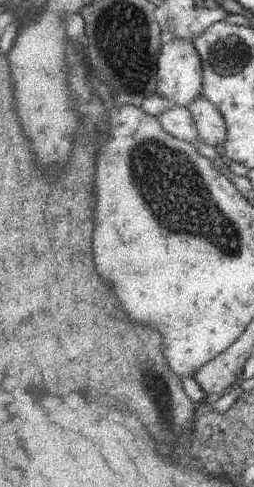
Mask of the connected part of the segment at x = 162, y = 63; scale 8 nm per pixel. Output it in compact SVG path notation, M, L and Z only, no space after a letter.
M165 39L159 54L159 92L180 107L193 105L202 96L204 61L192 41Z

